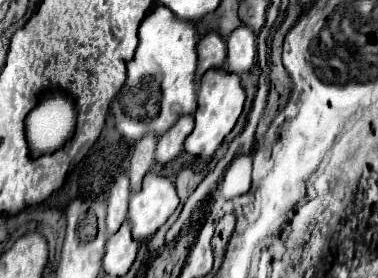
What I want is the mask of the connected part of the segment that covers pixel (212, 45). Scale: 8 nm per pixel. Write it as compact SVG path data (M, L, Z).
M212 30L198 42L196 52L198 52L198 70L196 70L196 74L202 76L206 70L220 68L224 64L226 42L216 30Z

